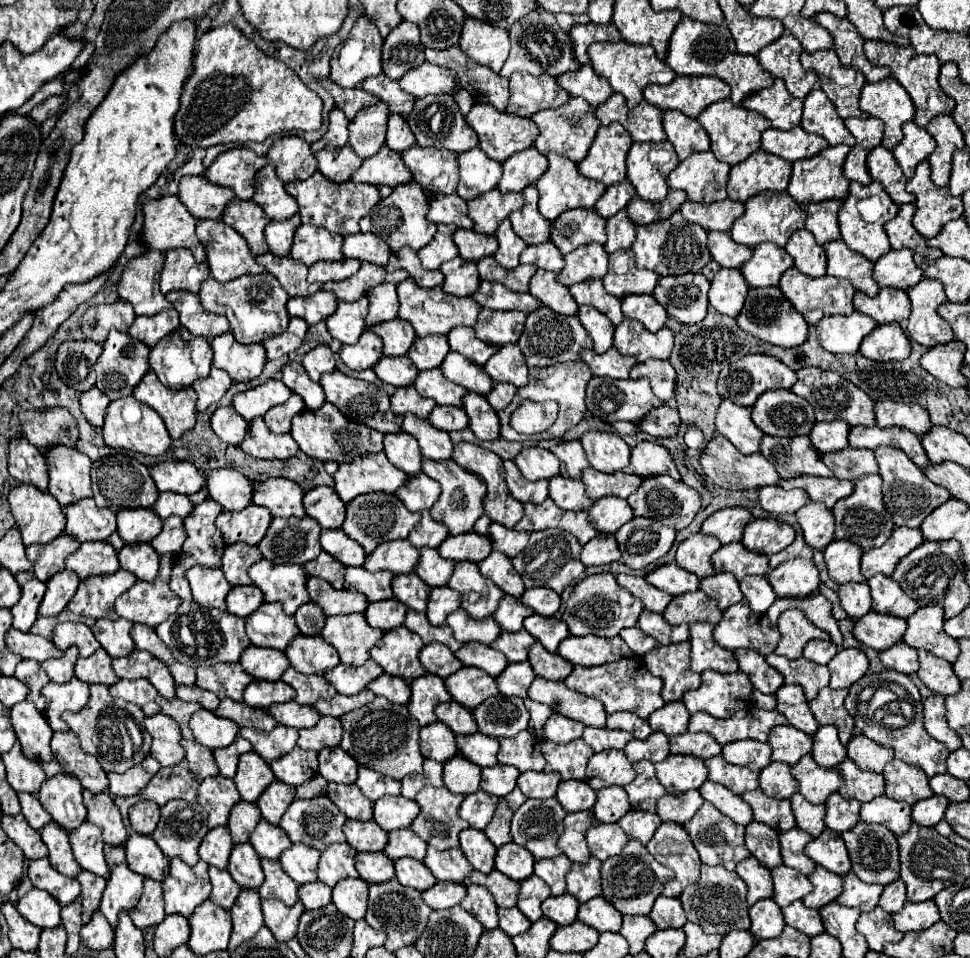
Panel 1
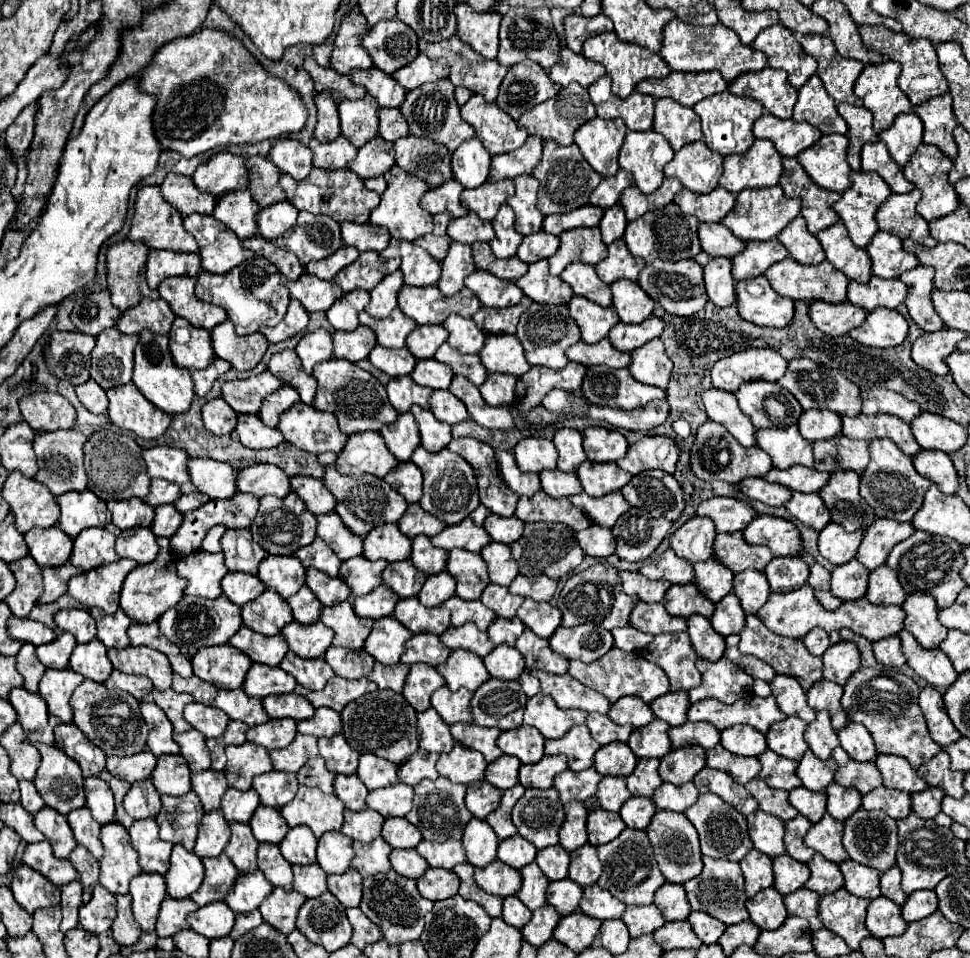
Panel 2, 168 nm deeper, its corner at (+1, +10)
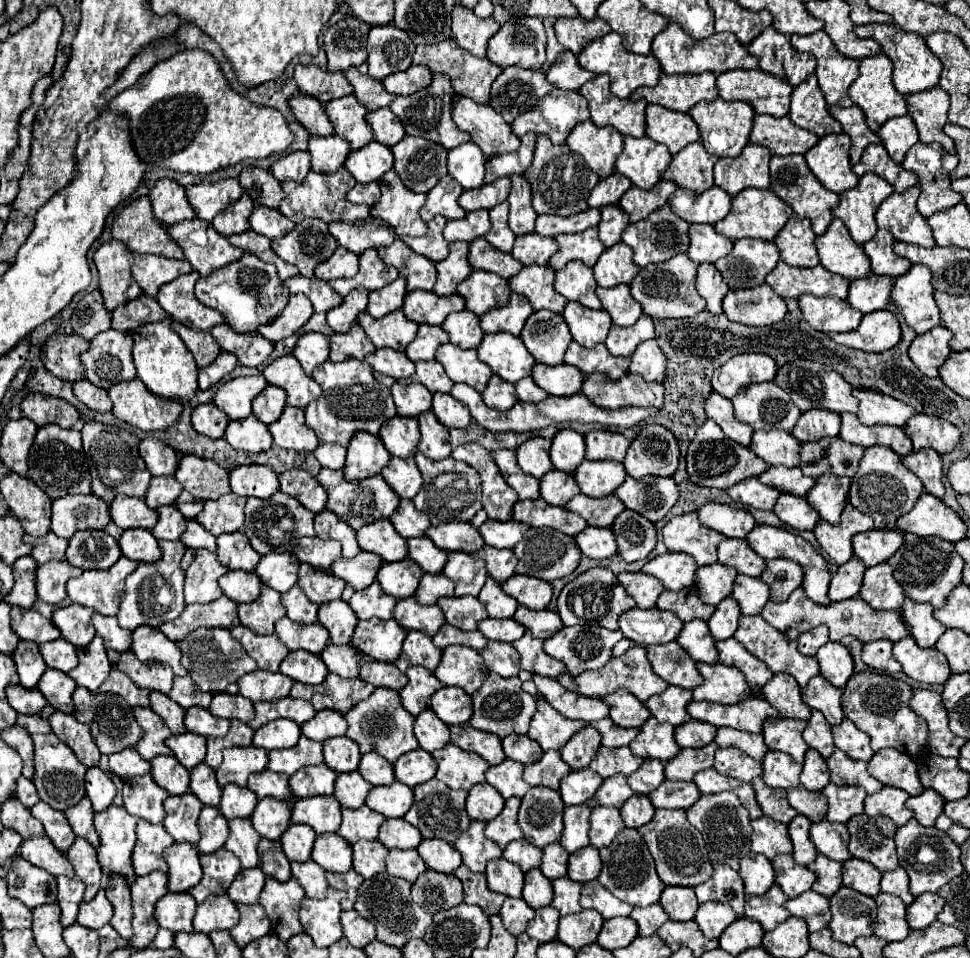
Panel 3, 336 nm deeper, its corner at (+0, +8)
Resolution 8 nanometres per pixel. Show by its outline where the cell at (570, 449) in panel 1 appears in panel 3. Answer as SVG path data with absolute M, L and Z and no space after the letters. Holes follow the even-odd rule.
M568 428L558 430L552 440L550 460L556 470L572 474L584 460L584 436Z

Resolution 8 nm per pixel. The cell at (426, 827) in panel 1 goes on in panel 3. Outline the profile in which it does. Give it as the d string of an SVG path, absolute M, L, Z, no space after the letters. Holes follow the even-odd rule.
M432 778L414 788L414 804L404 816L404 820L410 822L414 828L418 828L422 838L440 838L446 840L448 844L454 844L458 836L468 830L470 824L470 818L464 810L464 800L466 800L466 790L452 790L444 782Z

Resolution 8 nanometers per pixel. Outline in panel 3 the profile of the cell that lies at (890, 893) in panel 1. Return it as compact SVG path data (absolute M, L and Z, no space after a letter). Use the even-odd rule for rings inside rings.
M900 866L892 872L882 874L882 892L898 896L906 906L910 906L914 900L914 896L908 892L908 874Z

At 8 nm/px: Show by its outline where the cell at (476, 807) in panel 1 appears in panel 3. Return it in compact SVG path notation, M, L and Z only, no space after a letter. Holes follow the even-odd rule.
M488 782L476 784L476 786L472 786L468 790L466 812L468 812L470 820L484 820L484 822L488 822L488 820L496 818L502 808L504 808L504 798Z

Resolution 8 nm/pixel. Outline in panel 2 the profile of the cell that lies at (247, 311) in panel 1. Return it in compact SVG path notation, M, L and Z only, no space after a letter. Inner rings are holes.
M255 256L249 262L243 262L229 270L229 274L209 274L201 272L197 276L197 286L195 286L195 296L203 302L221 306L229 320L235 324L235 332L239 336L247 336L257 332L263 324L275 326L277 322L283 320L287 306L289 306L289 290L281 282L279 270L263 256Z

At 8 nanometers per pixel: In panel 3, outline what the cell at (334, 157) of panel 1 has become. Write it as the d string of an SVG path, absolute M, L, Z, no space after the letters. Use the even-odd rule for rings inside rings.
M336 134L328 138L310 136L308 144L308 152L312 154L312 170L322 174L338 172L350 154L350 144Z

